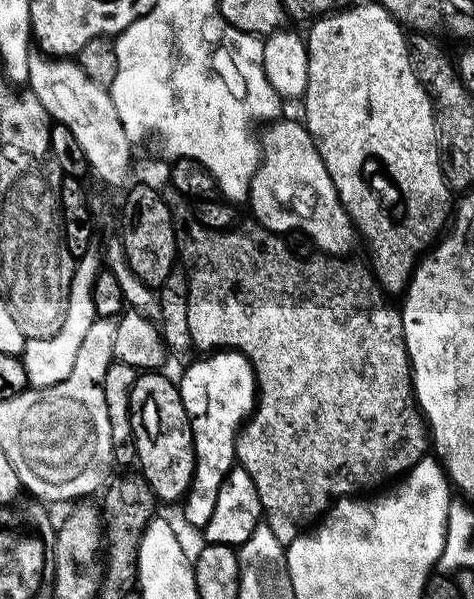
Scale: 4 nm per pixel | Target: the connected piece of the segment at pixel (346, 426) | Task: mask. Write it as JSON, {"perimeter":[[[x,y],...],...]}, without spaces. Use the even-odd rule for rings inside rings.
{"perimeter":[[[169,184],[169,185],[166,185],[166,189],[165,189],[165,188],[164,188],[164,189],[162,189],[162,190],[161,190],[161,191],[160,191],[160,193],[161,193],[161,196],[162,196],[162,198],[163,198],[163,200],[164,200],[164,201],[165,201],[165,202],[166,202],[166,204],[167,204],[167,208],[168,208],[168,209],[169,209],[169,210],[170,210],[170,216],[172,216],[172,217],[173,217],[173,228],[174,228],[174,240],[176,240],[176,242],[177,242],[177,250],[176,250],[176,257],[177,257],[177,258],[178,258],[178,259],[179,259],[179,262],[180,262],[180,265],[181,265],[181,266],[182,266],[182,267],[185,267],[185,268],[187,268],[187,273],[188,273],[188,276],[189,276],[189,299],[188,299],[188,300],[187,300],[187,328],[191,328],[191,340],[192,340],[192,341],[193,341],[193,345],[194,345],[194,347],[196,347],[196,349],[197,349],[197,350],[198,350],[198,351],[201,351],[201,350],[203,350],[203,351],[201,351],[201,352],[214,352],[214,351],[237,351],[237,352],[238,352],[238,353],[240,353],[240,354],[244,354],[244,355],[245,355],[245,356],[246,356],[246,357],[247,357],[247,358],[248,358],[248,359],[249,359],[249,362],[250,362],[250,364],[251,364],[251,365],[252,365],[252,366],[253,366],[253,370],[254,370],[254,376],[255,376],[255,378],[256,378],[256,407],[255,407],[255,409],[254,409],[254,411],[253,411],[253,413],[252,413],[252,414],[251,414],[251,415],[250,415],[250,416],[249,416],[249,417],[248,417],[248,419],[247,419],[247,421],[246,421],[246,422],[245,422],[245,423],[244,423],[244,425],[242,425],[242,426],[241,426],[241,428],[240,428],[240,431],[239,431],[239,433],[238,433],[238,435],[237,435],[237,439],[236,439],[236,461],[237,461],[237,462],[238,462],[238,463],[239,463],[239,465],[241,465],[241,467],[243,467],[243,468],[244,468],[244,469],[245,469],[245,471],[246,471],[246,472],[247,472],[247,476],[251,476],[251,480],[252,480],[252,481],[253,481],[253,483],[254,483],[254,484],[255,484],[255,492],[259,492],[259,504],[260,504],[260,505],[261,505],[261,512],[262,512],[262,515],[263,515],[263,524],[264,524],[264,525],[265,525],[265,526],[266,526],[266,527],[267,527],[267,528],[271,528],[271,533],[272,533],[272,534],[274,534],[274,536],[275,536],[275,540],[279,540],[279,541],[280,541],[280,542],[282,542],[282,544],[288,544],[288,543],[291,543],[291,542],[294,542],[294,540],[295,540],[295,539],[297,539],[297,538],[298,538],[298,537],[299,537],[299,535],[300,535],[300,534],[301,534],[301,533],[302,533],[302,532],[305,532],[305,531],[308,531],[308,530],[309,530],[309,529],[310,529],[310,527],[312,527],[312,526],[313,526],[313,525],[314,525],[314,523],[316,523],[316,522],[317,522],[317,521],[318,521],[318,519],[320,519],[320,518],[321,518],[321,517],[322,517],[322,515],[324,515],[324,514],[325,514],[325,513],[326,513],[326,511],[328,511],[328,509],[329,509],[329,507],[330,507],[330,506],[332,506],[332,505],[333,505],[333,503],[334,503],[334,501],[335,501],[335,500],[340,500],[340,499],[342,499],[342,498],[344,498],[344,497],[346,497],[346,496],[357,496],[357,495],[360,495],[360,494],[361,494],[361,493],[362,493],[362,492],[369,492],[369,491],[372,491],[372,490],[373,490],[373,489],[374,489],[374,488],[377,488],[377,487],[373,487],[373,488],[372,488],[372,486],[377,486],[377,485],[379,485],[379,484],[380,484],[380,482],[385,482],[385,481],[387,481],[387,480],[388,480],[388,478],[393,478],[393,477],[394,477],[394,478],[393,478],[393,479],[396,479],[396,478],[397,478],[397,477],[398,477],[398,476],[401,476],[401,475],[404,475],[404,474],[405,474],[405,473],[406,473],[406,472],[407,472],[407,471],[408,471],[408,470],[409,470],[409,469],[411,469],[411,468],[412,468],[412,467],[413,467],[413,466],[414,466],[414,464],[415,464],[415,463],[417,463],[417,462],[418,462],[418,460],[420,460],[420,458],[423,458],[423,457],[426,457],[426,454],[427,454],[427,451],[428,451],[428,450],[429,450],[429,449],[430,449],[430,446],[431,446],[431,443],[430,443],[430,441],[429,441],[429,431],[428,431],[428,429],[427,429],[427,427],[426,427],[426,424],[425,424],[425,420],[424,420],[424,418],[422,418],[422,417],[421,417],[421,409],[420,409],[420,408],[418,408],[418,407],[417,407],[417,397],[415,397],[415,396],[414,396],[414,394],[413,394],[413,375],[412,375],[412,373],[411,373],[411,371],[410,371],[410,368],[409,368],[409,354],[408,354],[408,353],[407,353],[407,351],[405,351],[405,337],[404,337],[404,336],[403,336],[403,328],[402,328],[402,327],[401,327],[401,315],[400,315],[400,313],[398,313],[398,311],[397,311],[397,310],[396,310],[396,309],[393,309],[393,310],[389,310],[389,306],[388,306],[388,304],[387,304],[387,303],[385,303],[385,298],[386,298],[386,295],[385,295],[385,294],[384,294],[384,293],[382,293],[382,291],[381,291],[381,290],[380,290],[380,289],[377,289],[377,288],[375,288],[375,286],[374,286],[374,283],[373,283],[373,282],[372,282],[372,281],[370,281],[370,282],[371,282],[371,283],[369,283],[369,282],[368,282],[368,280],[367,280],[367,279],[365,279],[365,274],[364,274],[364,272],[363,272],[363,271],[361,271],[361,270],[356,270],[356,268],[355,268],[355,267],[353,267],[353,266],[352,266],[352,264],[351,264],[351,263],[349,263],[349,262],[345,262],[345,261],[349,261],[349,260],[342,260],[342,259],[341,259],[341,258],[340,258],[340,257],[337,257],[337,256],[317,256],[317,257],[319,257],[319,258],[296,258],[296,256],[295,256],[295,255],[293,255],[293,254],[292,254],[292,252],[291,252],[291,251],[289,251],[289,246],[288,246],[288,244],[287,244],[287,243],[285,243],[285,242],[284,242],[284,240],[286,240],[286,239],[285,239],[285,238],[284,238],[284,237],[281,237],[281,236],[278,236],[278,235],[277,235],[277,234],[276,234],[276,233],[273,233],[273,232],[271,232],[271,231],[269,231],[269,230],[265,230],[265,229],[264,229],[264,227],[262,227],[262,226],[261,226],[261,225],[258,225],[258,224],[250,224],[250,225],[251,225],[251,226],[241,226],[241,227],[239,227],[239,226],[240,226],[240,225],[238,225],[238,226],[237,226],[237,227],[236,227],[236,228],[230,228],[230,229],[227,229],[227,230],[209,230],[209,229],[207,229],[207,227],[205,227],[205,226],[203,226],[203,225],[202,225],[202,224],[201,224],[201,222],[200,222],[200,220],[199,220],[199,219],[197,219],[197,217],[195,217],[195,216],[194,216],[194,214],[193,214],[193,206],[192,206],[192,205],[190,205],[190,203],[189,203],[189,202],[188,202],[188,201],[187,201],[187,199],[186,199],[186,198],[184,198],[184,197],[183,197],[183,196],[182,196],[182,194],[181,194],[181,193],[180,193],[180,192],[179,192],[179,191],[178,191],[178,190],[176,190],[176,188],[174,188],[174,187],[173,187],[173,186],[172,186],[172,185],[171,185],[171,184]]]}

